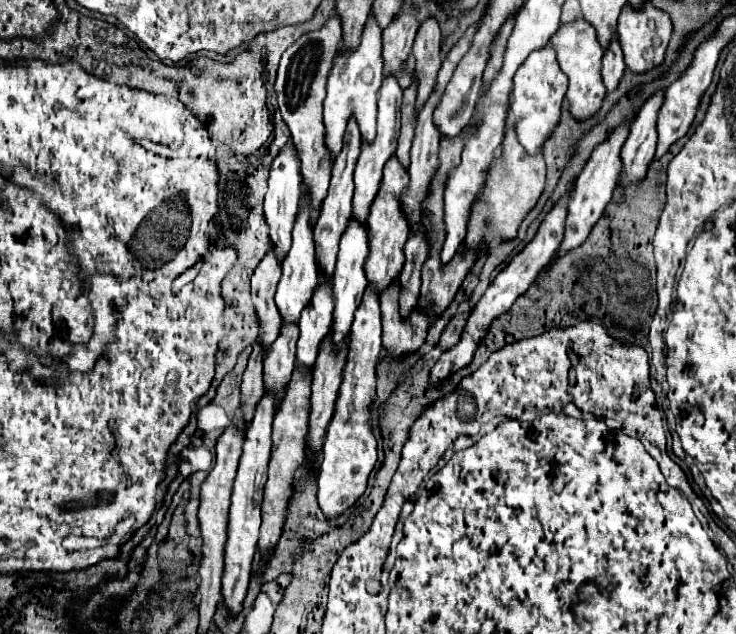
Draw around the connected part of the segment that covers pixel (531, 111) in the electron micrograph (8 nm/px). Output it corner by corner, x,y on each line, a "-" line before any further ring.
550,47
534,51
528,61
524,61
524,65
516,71
510,101
510,119
516,127
516,137
528,155
536,155
542,149
544,141
552,135
552,129
558,125
560,105
564,101
566,89
568,77
564,77
564,73
560,71
556,53

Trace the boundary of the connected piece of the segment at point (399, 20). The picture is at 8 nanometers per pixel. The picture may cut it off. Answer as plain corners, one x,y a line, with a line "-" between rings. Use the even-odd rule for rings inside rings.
398,13
396,19
384,29
384,77
388,73
396,73
396,81
400,81
402,89
412,85
412,73
406,71
404,63
412,53
414,37
418,31
418,21
410,13

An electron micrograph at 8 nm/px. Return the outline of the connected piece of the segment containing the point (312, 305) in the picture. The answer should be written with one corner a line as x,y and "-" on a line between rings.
324,283
316,287
314,297
310,299
308,307
304,307
302,319
298,323
300,327
300,339
298,339
298,351
296,351
296,365
314,367
314,361
318,357
320,343
330,333
332,325
332,285

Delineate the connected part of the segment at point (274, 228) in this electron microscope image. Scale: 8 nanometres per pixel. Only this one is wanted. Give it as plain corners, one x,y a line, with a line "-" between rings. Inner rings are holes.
282,147
280,155
274,159
272,169
270,169
270,179
268,179
268,191
264,197
264,221
268,225
268,237
272,251
278,261
284,261
290,241
292,241
292,227
298,215
300,207
300,197
302,197
302,185
300,185
300,159
296,155
294,147

